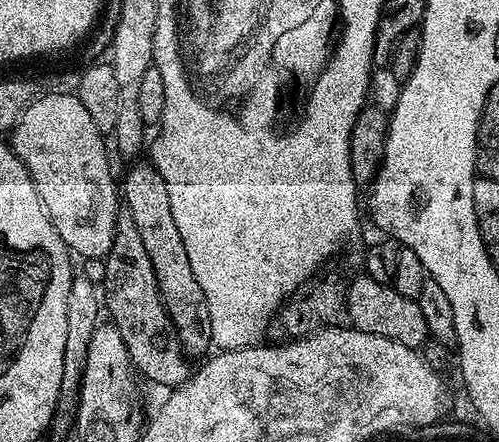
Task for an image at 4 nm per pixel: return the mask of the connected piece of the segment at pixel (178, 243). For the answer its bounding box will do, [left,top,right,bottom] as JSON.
[123,164,213,357]

